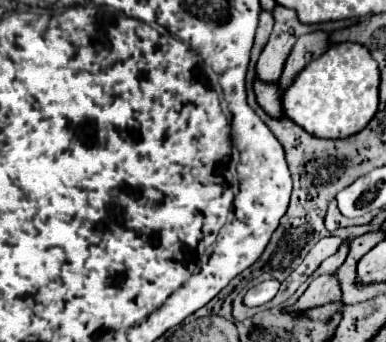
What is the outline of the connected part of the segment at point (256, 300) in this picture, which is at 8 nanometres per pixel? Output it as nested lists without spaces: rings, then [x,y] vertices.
[[[277,280],[261,282],[261,284],[253,286],[253,288],[245,294],[243,304],[245,304],[245,306],[263,306],[263,304],[267,304],[269,300],[273,300],[277,292],[279,292],[279,282],[277,282]]]

